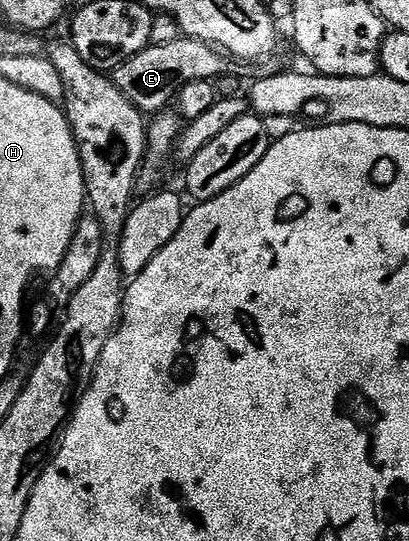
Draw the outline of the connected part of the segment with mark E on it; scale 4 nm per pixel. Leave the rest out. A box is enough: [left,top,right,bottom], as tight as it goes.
[111,35,230,114]

